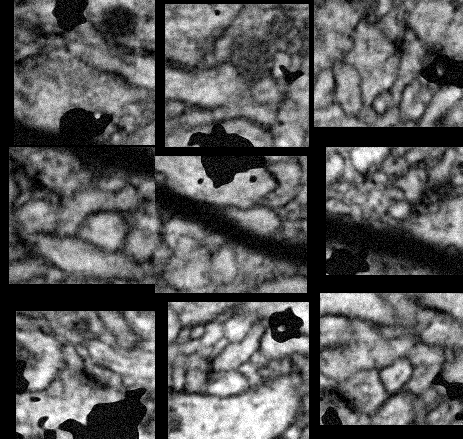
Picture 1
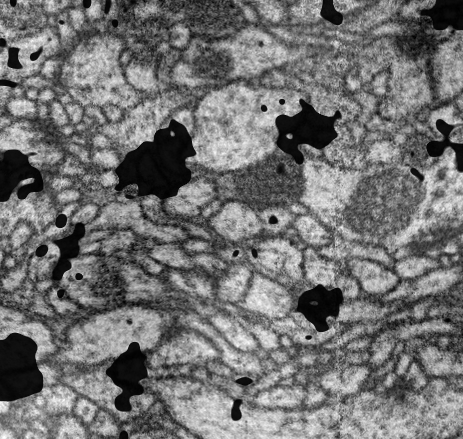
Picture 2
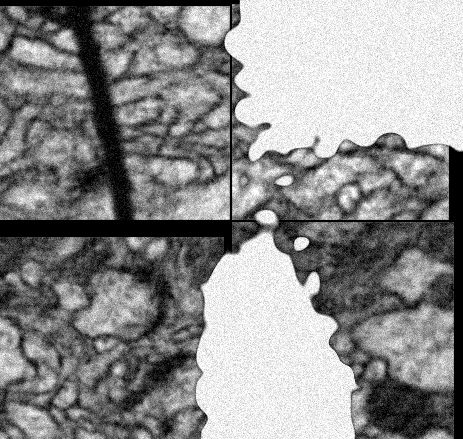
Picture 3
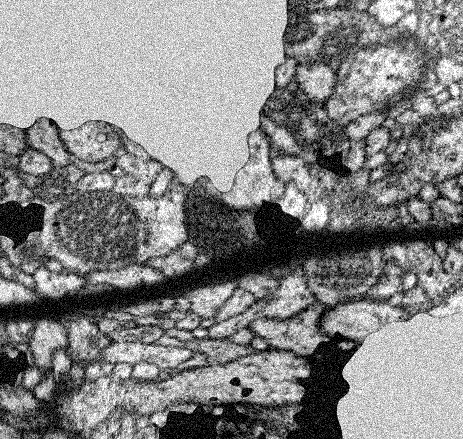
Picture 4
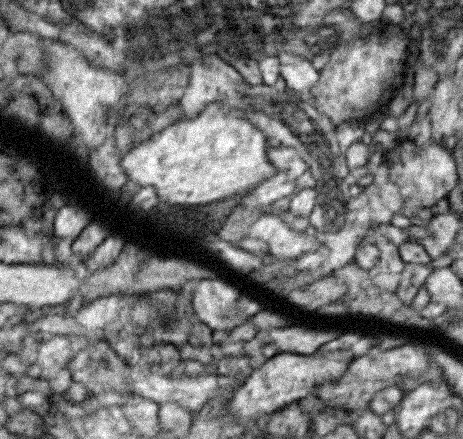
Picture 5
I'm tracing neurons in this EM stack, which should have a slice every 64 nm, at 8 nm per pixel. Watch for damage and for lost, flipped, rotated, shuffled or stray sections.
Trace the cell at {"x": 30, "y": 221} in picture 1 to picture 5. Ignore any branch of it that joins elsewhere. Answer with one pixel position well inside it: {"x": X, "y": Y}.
{"x": 73, "y": 221}

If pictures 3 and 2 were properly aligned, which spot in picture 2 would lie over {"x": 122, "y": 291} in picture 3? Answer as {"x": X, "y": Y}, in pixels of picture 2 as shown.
{"x": 95, "y": 55}

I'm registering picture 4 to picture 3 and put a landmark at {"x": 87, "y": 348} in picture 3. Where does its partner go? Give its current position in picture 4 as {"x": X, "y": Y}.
{"x": 338, "y": 141}

